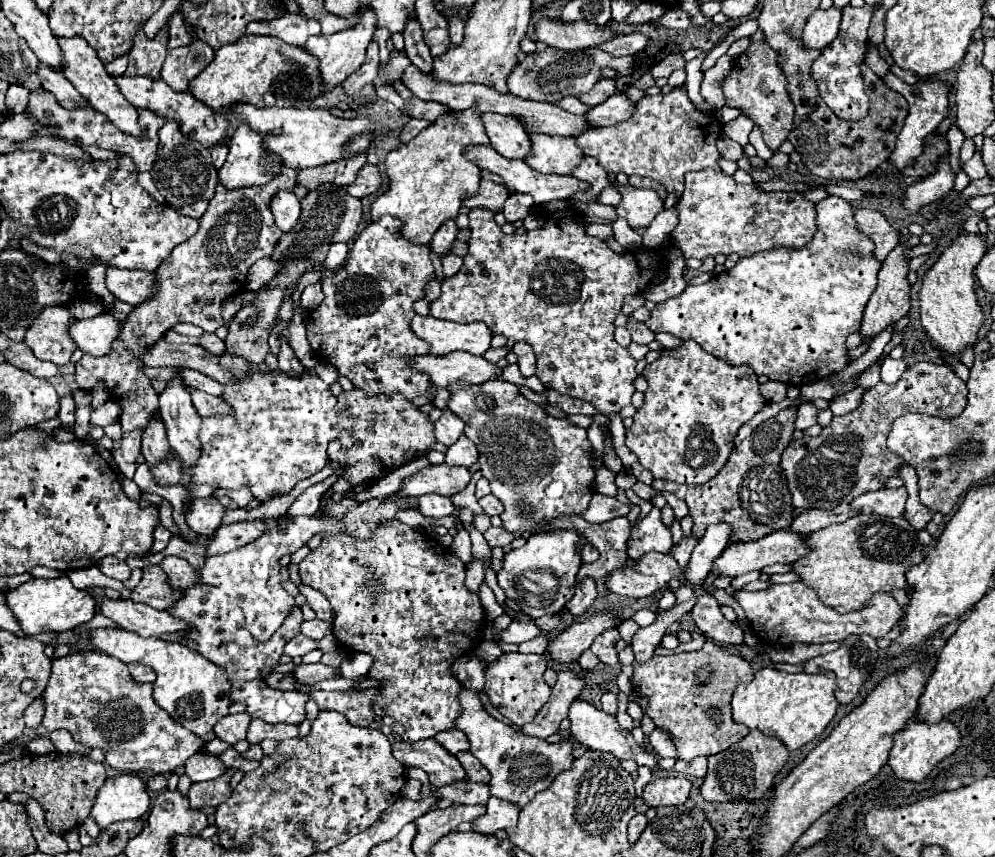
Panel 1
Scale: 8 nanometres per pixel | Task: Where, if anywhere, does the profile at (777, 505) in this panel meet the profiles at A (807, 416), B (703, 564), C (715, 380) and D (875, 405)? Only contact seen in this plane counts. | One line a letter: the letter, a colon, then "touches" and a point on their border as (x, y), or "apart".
A: touches (795, 418)
B: touches (718, 523)
C: touches (697, 484)
D: touches (786, 476)

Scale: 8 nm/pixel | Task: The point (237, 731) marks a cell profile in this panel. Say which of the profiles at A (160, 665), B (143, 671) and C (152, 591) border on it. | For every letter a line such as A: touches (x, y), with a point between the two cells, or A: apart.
A: touches (218, 722)
B: apart
C: apart

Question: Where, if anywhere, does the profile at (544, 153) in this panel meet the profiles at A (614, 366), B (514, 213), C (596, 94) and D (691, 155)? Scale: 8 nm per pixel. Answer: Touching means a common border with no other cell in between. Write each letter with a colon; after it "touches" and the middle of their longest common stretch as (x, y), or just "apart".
A: touches (578, 164)
B: apart
C: apart
D: touches (580, 147)

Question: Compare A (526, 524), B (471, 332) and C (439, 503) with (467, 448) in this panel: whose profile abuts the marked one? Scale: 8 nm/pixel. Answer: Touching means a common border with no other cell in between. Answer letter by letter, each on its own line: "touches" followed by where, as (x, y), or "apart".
A: touches (473, 444)
B: apart
C: apart

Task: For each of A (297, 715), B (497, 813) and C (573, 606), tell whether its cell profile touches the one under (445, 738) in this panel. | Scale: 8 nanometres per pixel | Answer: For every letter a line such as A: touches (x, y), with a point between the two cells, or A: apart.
A: apart
B: apart
C: apart

